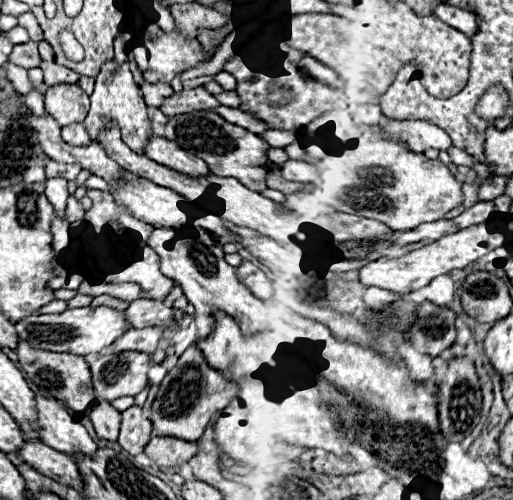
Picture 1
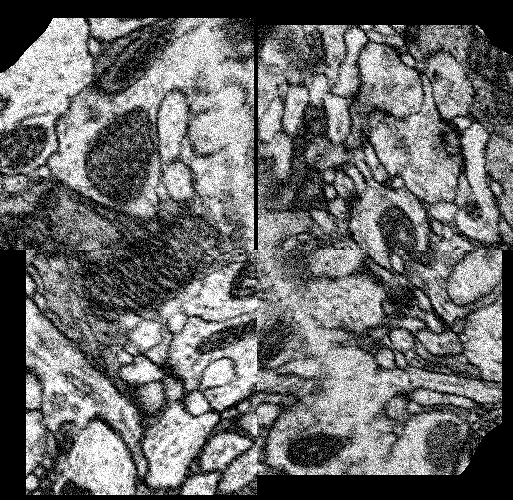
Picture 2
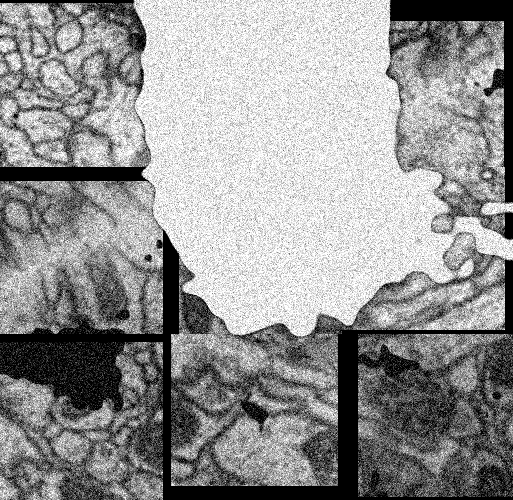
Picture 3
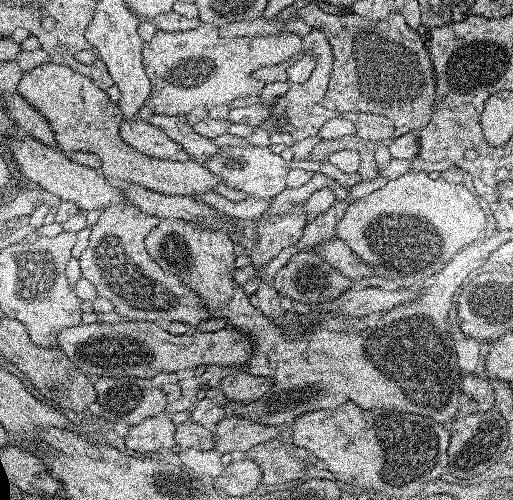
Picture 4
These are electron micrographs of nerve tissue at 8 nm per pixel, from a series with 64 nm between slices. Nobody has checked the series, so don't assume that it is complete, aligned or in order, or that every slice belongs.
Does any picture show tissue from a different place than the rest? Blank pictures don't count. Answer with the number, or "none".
2

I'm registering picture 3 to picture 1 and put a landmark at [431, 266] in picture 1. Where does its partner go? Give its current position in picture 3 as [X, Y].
[462, 343]

